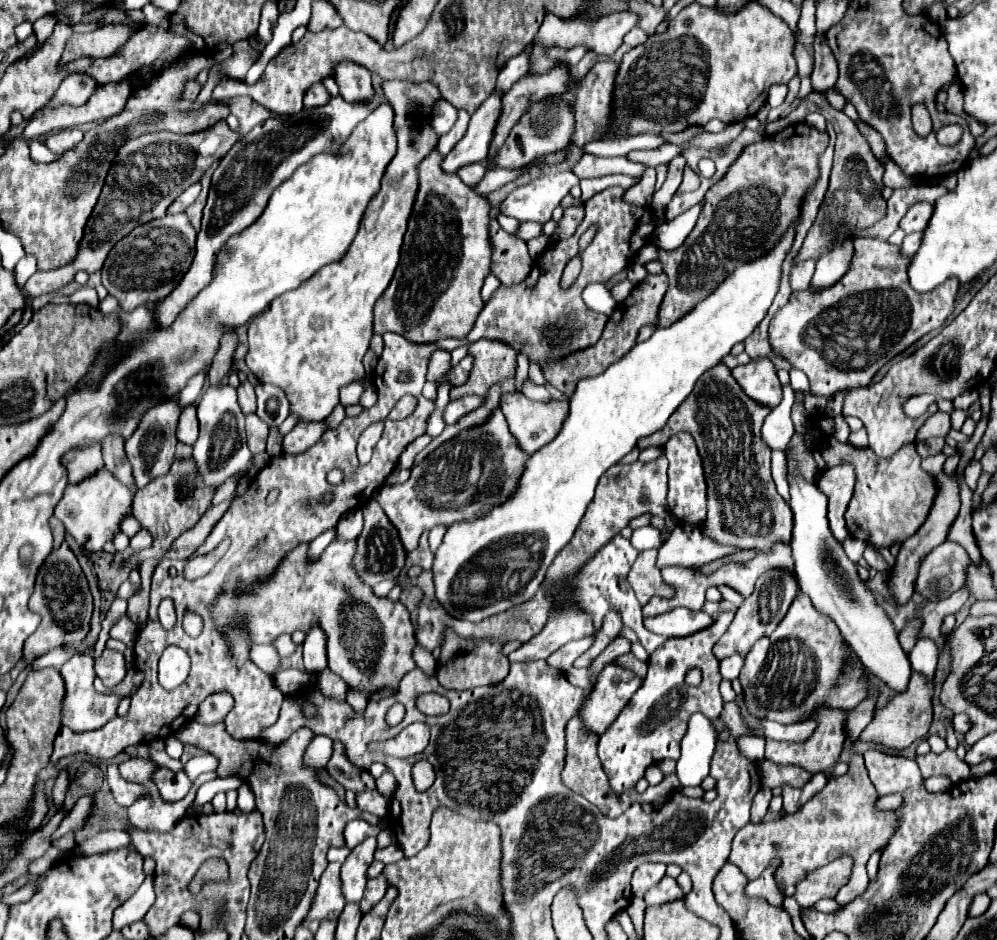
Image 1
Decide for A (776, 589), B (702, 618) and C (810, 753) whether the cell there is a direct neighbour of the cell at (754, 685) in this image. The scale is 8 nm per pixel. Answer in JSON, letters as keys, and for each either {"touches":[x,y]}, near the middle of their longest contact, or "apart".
{"A":{"touches":[775,628]},"B":"apart","C":{"touches":[828,708]}}

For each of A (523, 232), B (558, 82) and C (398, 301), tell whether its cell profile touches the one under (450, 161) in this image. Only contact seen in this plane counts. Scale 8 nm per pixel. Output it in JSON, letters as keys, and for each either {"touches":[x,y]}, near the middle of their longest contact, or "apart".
{"A":"apart","B":{"touches":[496,126]},"C":{"touches":[443,169]}}

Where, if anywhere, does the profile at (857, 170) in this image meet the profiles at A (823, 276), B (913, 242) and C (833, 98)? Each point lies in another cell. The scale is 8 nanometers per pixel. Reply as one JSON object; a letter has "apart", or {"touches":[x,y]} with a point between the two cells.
{"A":{"touches":[834,247]},"B":"apart","C":{"touches":[829,103]}}

